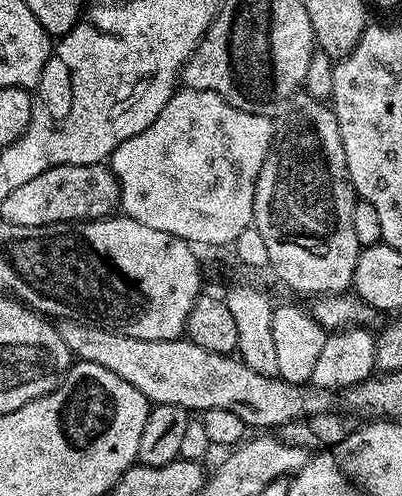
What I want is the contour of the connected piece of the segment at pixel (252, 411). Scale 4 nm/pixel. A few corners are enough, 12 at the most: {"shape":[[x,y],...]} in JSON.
{"shape":[[56,321],[77,360],[153,404],[232,410],[253,430],[334,411],[334,393],[255,374],[187,338]]}

